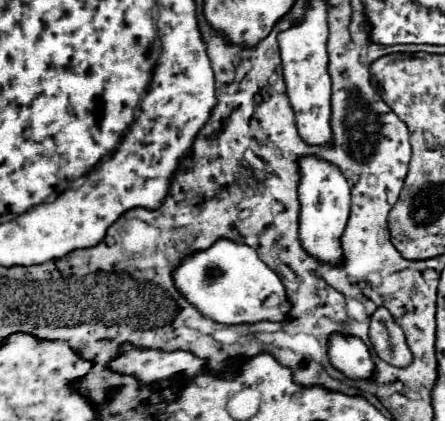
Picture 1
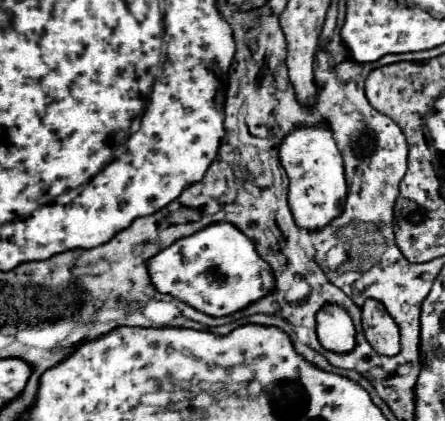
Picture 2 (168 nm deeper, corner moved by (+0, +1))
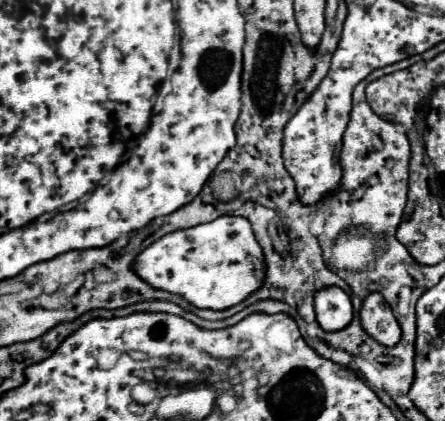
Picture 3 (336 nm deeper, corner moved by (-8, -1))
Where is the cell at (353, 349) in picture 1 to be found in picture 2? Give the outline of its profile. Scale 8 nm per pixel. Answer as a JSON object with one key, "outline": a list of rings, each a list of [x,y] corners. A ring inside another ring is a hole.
{"outline":[[[326,305],[316,315],[318,341],[332,353],[350,353],[356,347],[356,329],[352,319],[338,305]]]}

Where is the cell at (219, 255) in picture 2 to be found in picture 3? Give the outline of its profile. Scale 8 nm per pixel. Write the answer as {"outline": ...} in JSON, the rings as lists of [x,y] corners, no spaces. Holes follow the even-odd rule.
{"outline":[[[222,215],[210,223],[166,233],[136,255],[132,271],[150,287],[182,295],[196,307],[228,309],[260,287],[266,263],[250,221]]]}

